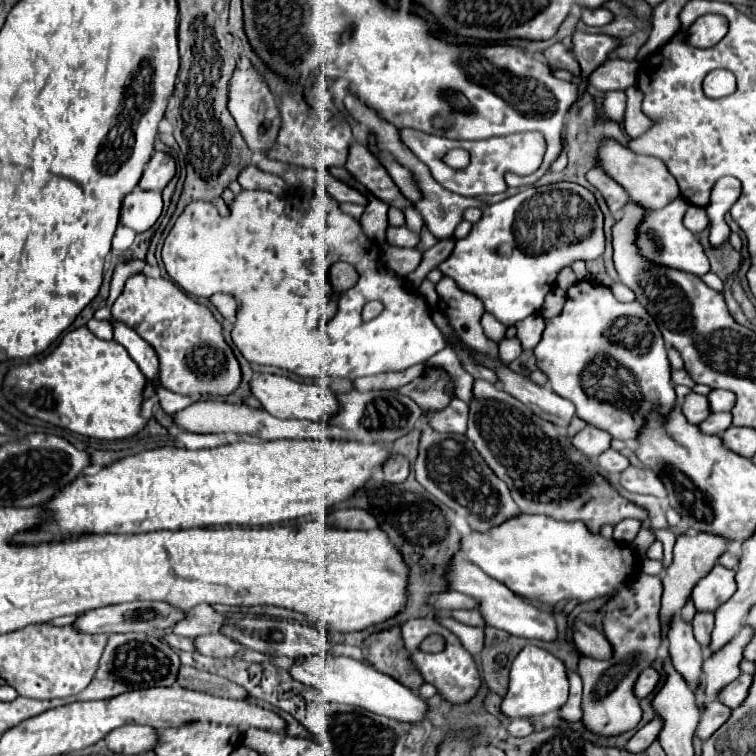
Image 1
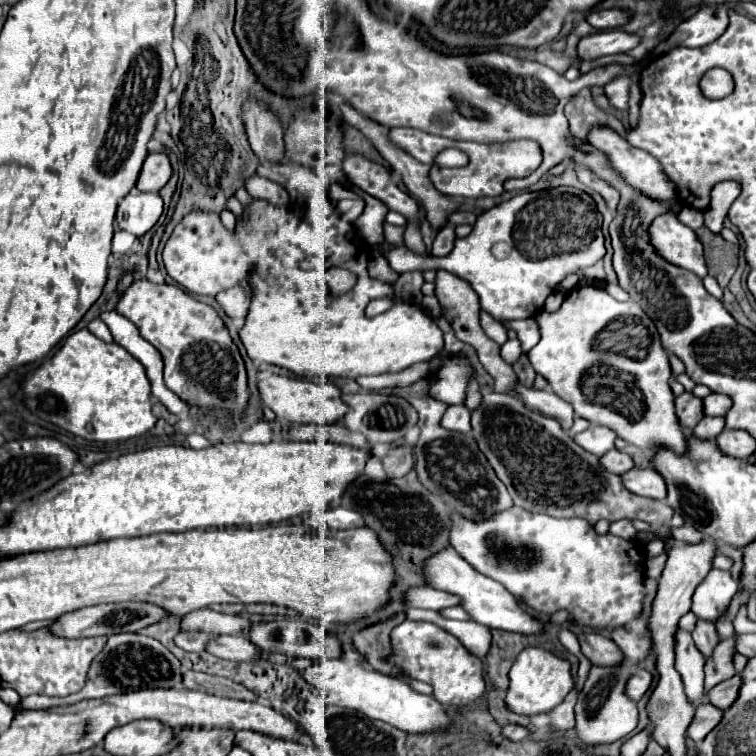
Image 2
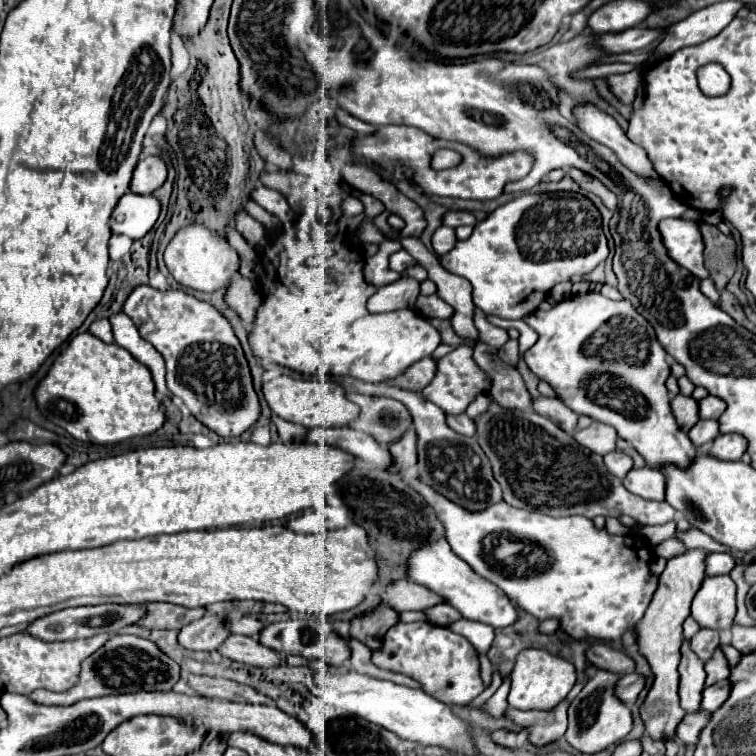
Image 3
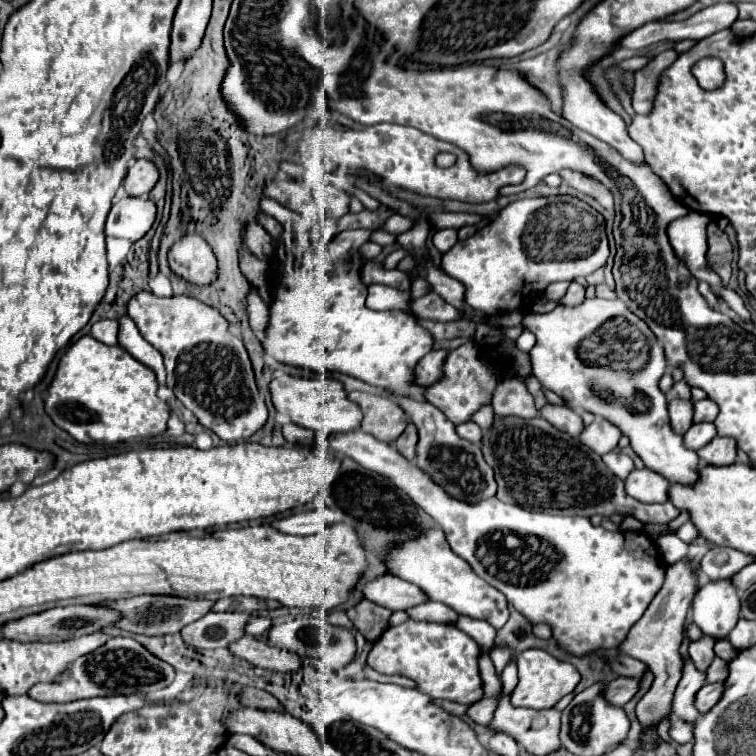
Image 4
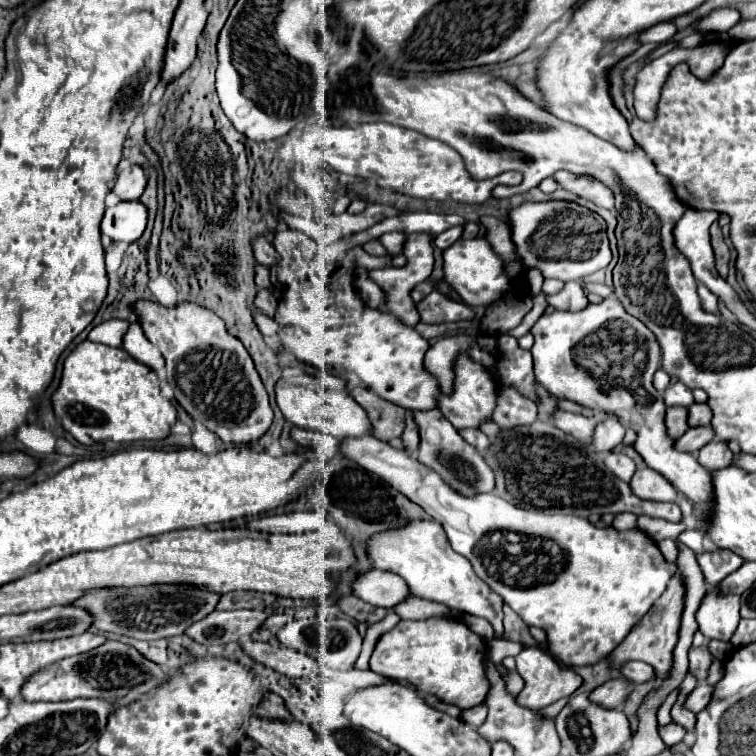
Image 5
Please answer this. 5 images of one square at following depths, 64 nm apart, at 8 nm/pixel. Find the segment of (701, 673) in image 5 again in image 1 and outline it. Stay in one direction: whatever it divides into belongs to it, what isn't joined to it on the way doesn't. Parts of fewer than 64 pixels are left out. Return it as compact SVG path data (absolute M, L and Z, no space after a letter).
M696 610L692 626L694 626L694 636L696 636L696 640L700 642L702 648L708 646L708 636L712 634L712 624L714 624L714 614L712 612Z

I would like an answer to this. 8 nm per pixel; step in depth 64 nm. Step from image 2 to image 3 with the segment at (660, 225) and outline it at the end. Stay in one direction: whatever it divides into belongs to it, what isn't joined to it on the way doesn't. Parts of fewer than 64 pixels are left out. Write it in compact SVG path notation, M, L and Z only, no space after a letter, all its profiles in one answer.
M666 218L658 224L662 242L668 250L668 256L690 270L698 278L708 278L708 270L704 268L704 242L698 230L698 224L680 218Z

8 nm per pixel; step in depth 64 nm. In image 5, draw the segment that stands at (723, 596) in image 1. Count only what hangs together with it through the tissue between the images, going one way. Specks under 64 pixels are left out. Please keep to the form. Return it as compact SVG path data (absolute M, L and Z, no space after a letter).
M720 586L708 588L696 612L696 622L706 638L728 642L740 622L740 596L720 594Z

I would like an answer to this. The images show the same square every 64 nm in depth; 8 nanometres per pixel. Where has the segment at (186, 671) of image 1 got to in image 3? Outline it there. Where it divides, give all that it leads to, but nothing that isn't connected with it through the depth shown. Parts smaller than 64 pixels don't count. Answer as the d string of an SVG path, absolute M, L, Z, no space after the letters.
M188 674L190 688L200 696L210 698L224 698L232 702L250 702L250 704L264 704L272 702L254 688L248 688L246 684L238 684L224 678L212 678L212 676L200 676L200 674Z

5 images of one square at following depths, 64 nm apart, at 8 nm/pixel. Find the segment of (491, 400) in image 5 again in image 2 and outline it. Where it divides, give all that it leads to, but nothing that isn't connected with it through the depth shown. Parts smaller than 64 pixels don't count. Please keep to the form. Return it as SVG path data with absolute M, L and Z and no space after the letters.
M452 358L446 362L438 374L436 380L430 386L430 394L446 404L464 404L464 390L466 382L472 376L472 368L466 358Z

